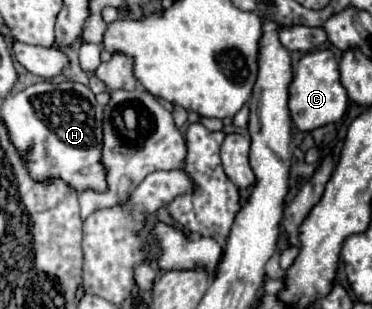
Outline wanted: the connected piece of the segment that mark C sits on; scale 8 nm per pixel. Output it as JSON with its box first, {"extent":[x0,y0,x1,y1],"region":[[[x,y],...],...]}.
{"extent":[289,49,347,131],"region":[[[315,49],[305,53],[297,67],[295,79],[289,87],[291,119],[301,131],[313,131],[327,123],[337,123],[347,111],[347,91],[339,81],[339,65],[335,53],[329,49]]]}

